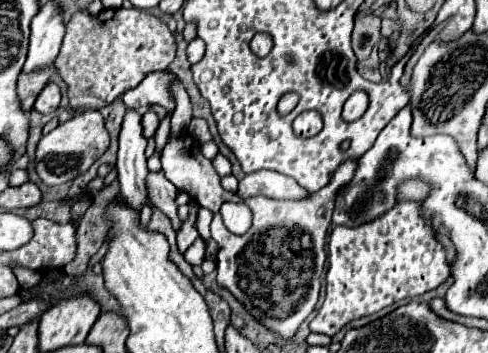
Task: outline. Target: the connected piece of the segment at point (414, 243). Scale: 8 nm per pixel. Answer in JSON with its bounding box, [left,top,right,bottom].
[309,201,449,337]

